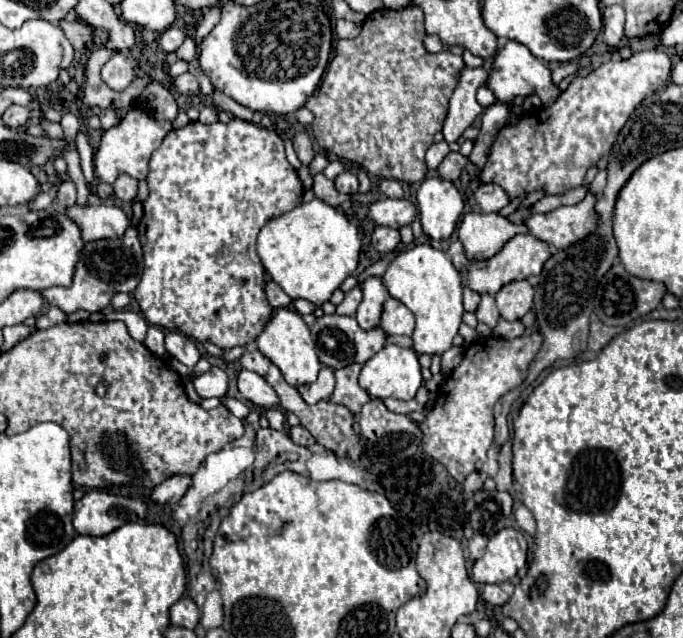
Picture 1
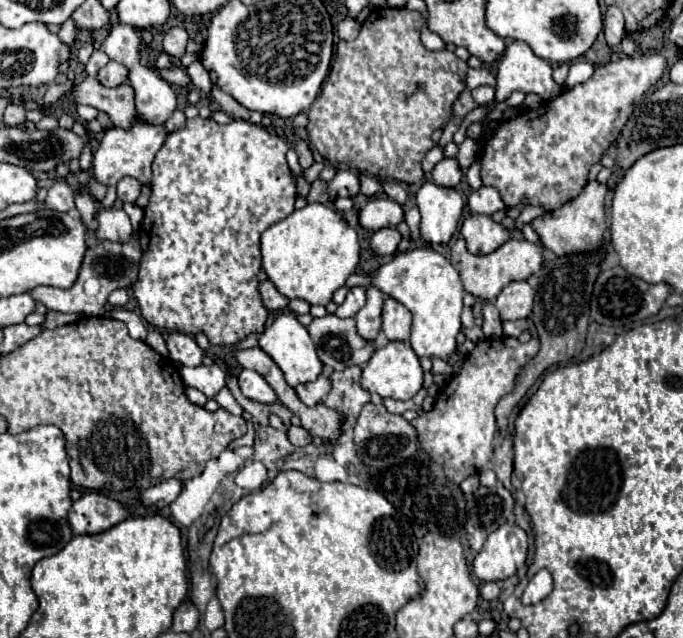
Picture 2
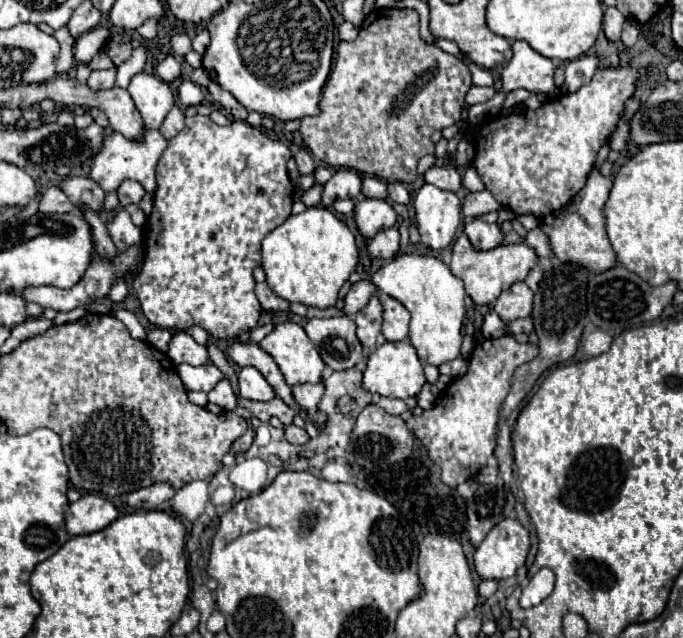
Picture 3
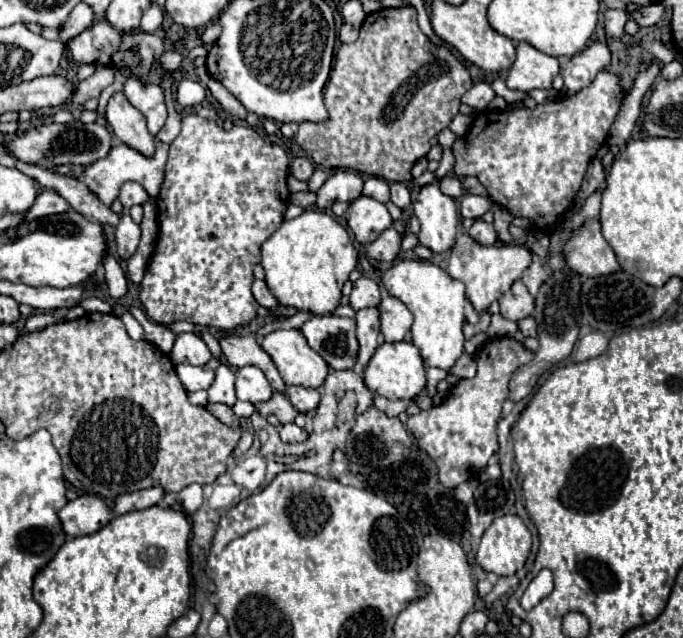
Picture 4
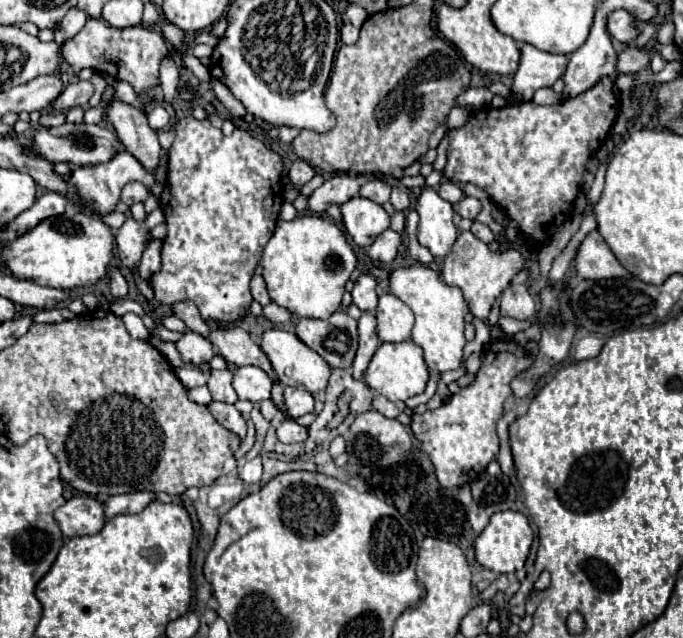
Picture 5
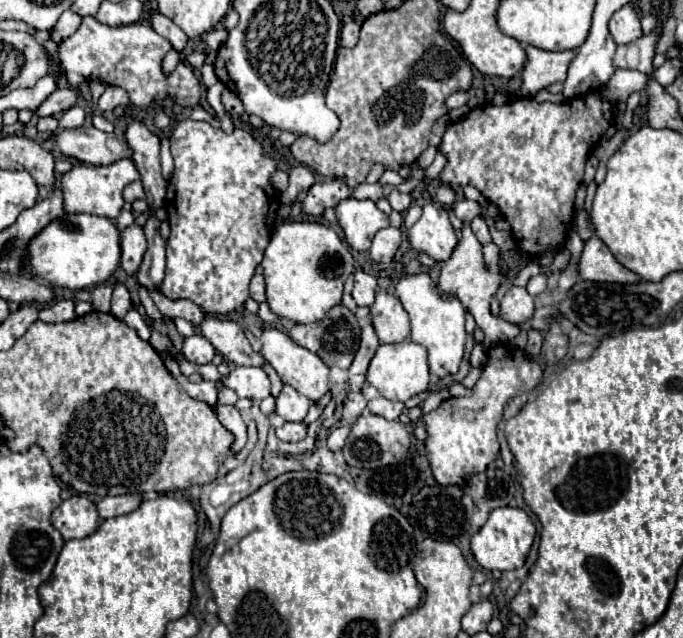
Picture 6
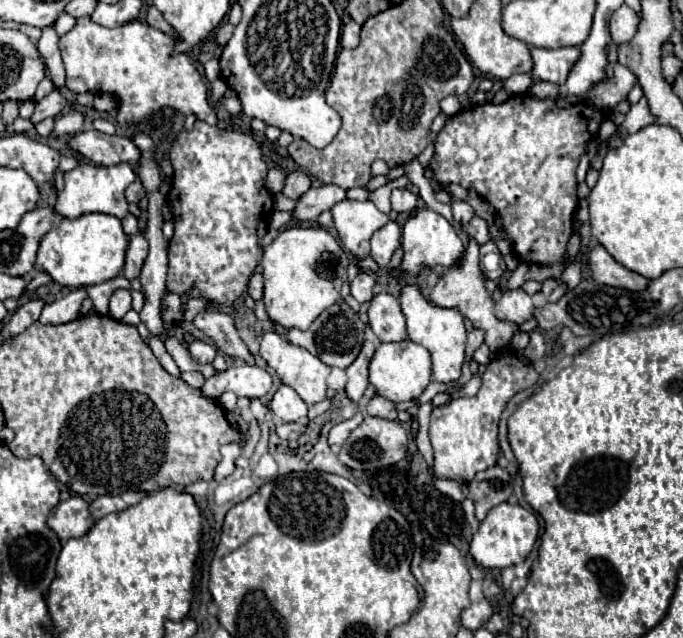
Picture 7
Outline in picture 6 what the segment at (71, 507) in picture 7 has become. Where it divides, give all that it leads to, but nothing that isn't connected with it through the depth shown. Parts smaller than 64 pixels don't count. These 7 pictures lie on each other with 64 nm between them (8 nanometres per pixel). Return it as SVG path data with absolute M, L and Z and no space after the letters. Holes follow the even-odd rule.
M84 494L72 496L52 512L52 526L56 526L64 540L86 538L100 526L96 504Z

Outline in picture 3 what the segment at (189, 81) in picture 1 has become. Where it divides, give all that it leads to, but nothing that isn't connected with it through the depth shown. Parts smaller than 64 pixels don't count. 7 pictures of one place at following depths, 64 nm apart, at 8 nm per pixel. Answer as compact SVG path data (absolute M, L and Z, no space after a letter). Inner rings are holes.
M166 54L164 60L158 64L158 72L160 72L160 78L167 83L171 83L174 80L178 79L178 72L180 72L180 60L172 54Z

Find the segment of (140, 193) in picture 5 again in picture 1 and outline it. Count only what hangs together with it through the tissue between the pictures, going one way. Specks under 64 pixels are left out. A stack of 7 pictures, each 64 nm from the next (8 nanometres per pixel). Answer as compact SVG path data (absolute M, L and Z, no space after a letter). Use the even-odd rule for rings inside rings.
M120 174L118 180L114 182L114 194L122 202L134 202L138 194L138 180L134 180L128 174Z

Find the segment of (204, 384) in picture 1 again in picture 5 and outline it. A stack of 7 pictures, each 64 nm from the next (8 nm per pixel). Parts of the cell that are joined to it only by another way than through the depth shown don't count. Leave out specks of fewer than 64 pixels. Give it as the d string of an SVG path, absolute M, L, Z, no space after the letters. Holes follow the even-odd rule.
M176 368L176 376L188 388L202 386L208 382L208 370L200 370L200 368Z

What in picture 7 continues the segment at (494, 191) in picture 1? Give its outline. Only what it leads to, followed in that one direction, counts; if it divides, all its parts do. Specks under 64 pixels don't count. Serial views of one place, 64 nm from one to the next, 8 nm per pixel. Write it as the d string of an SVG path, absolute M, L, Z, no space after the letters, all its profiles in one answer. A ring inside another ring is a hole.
M452 200L452 214L454 214L454 220L458 222L458 224L462 224L462 226L466 226L468 222L470 222L470 218L474 216L474 210L470 208L470 204L468 202L464 202L464 200Z

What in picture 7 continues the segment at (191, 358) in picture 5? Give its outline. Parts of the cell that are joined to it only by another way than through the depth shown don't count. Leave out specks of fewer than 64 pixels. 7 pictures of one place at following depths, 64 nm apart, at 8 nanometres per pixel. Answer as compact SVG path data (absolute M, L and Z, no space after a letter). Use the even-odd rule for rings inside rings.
M192 340L188 344L188 350L190 350L190 356L194 358L194 362L198 362L198 364L212 364L218 354L218 348L204 340Z

